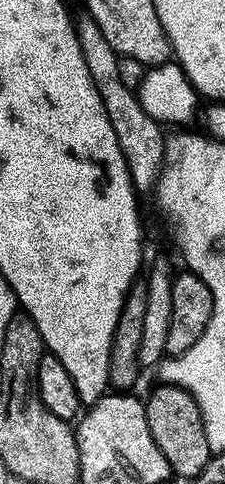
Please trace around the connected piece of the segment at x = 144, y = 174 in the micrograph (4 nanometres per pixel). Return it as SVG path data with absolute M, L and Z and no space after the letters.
M89 17L77 20L76 30L80 49L84 53L84 61L88 61L88 73L92 73L92 81L96 81L96 89L100 93L100 101L104 101L104 109L108 109L108 121L112 121L112 129L116 129L116 139L120 141L120 149L124 149L124 157L128 161L130 176L134 188L140 193L153 192L162 178L162 166L166 163L166 141L163 124L156 122L148 113L144 113L144 105L138 100L136 91L124 85L120 77L120 57L112 45L108 45L108 37L104 37L104 29L96 25Z

